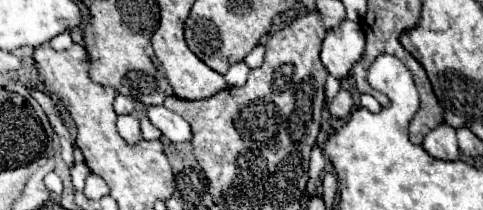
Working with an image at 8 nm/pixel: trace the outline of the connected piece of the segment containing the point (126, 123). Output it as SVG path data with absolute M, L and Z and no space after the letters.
M126 114L126 116L118 116L118 132L120 136L128 142L128 144L138 144L142 142L142 136L140 136L140 122L138 118Z

